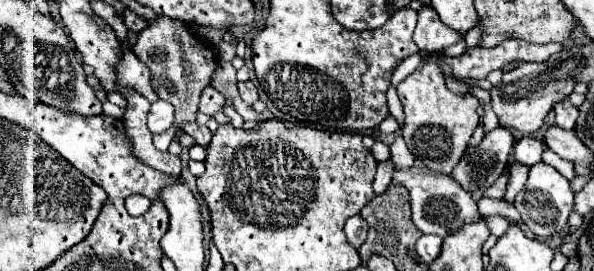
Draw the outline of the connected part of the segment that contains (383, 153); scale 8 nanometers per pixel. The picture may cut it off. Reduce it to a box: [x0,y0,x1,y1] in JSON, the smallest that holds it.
[370,140,390,162]

